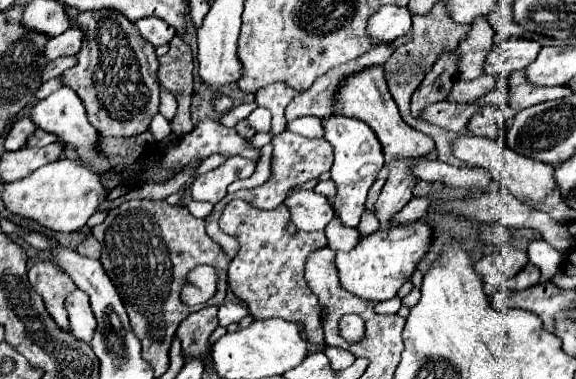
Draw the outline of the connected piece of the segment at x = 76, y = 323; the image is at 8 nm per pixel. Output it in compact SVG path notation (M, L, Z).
M79 288L73 290L73 294L69 294L65 300L65 310L71 324L71 334L79 340L89 342L95 330L95 316L89 306L89 296Z

